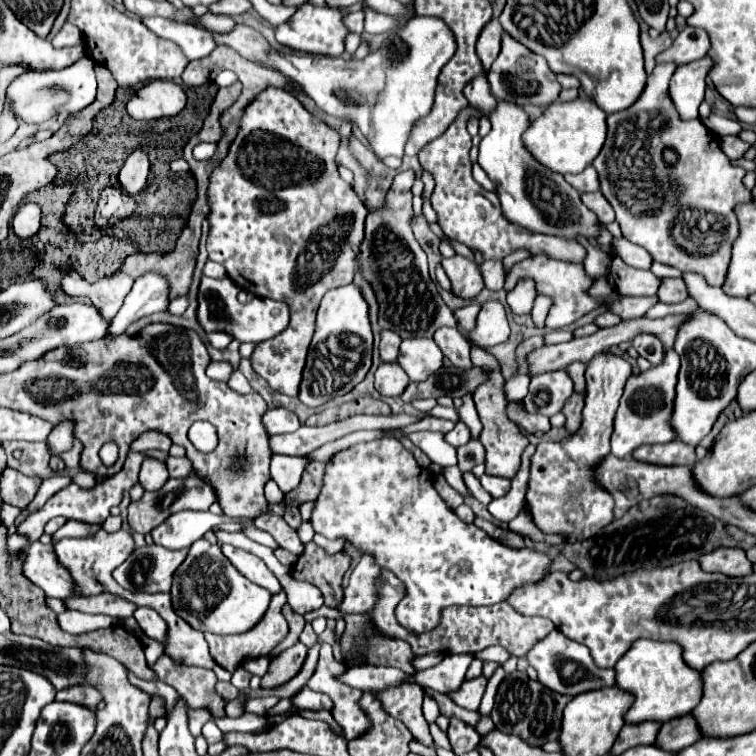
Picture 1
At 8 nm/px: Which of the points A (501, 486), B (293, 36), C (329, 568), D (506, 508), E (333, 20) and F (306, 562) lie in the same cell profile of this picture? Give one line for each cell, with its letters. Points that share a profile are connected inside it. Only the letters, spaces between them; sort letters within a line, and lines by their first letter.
A
B E
C F
D

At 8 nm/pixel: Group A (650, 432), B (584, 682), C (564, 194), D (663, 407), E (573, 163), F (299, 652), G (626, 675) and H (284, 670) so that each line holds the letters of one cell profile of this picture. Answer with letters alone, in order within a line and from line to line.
A D
B
C
E
F H
G

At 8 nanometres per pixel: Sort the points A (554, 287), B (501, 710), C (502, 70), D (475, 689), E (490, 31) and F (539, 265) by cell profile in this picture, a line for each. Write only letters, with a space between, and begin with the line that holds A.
A F
B
C
D
E

